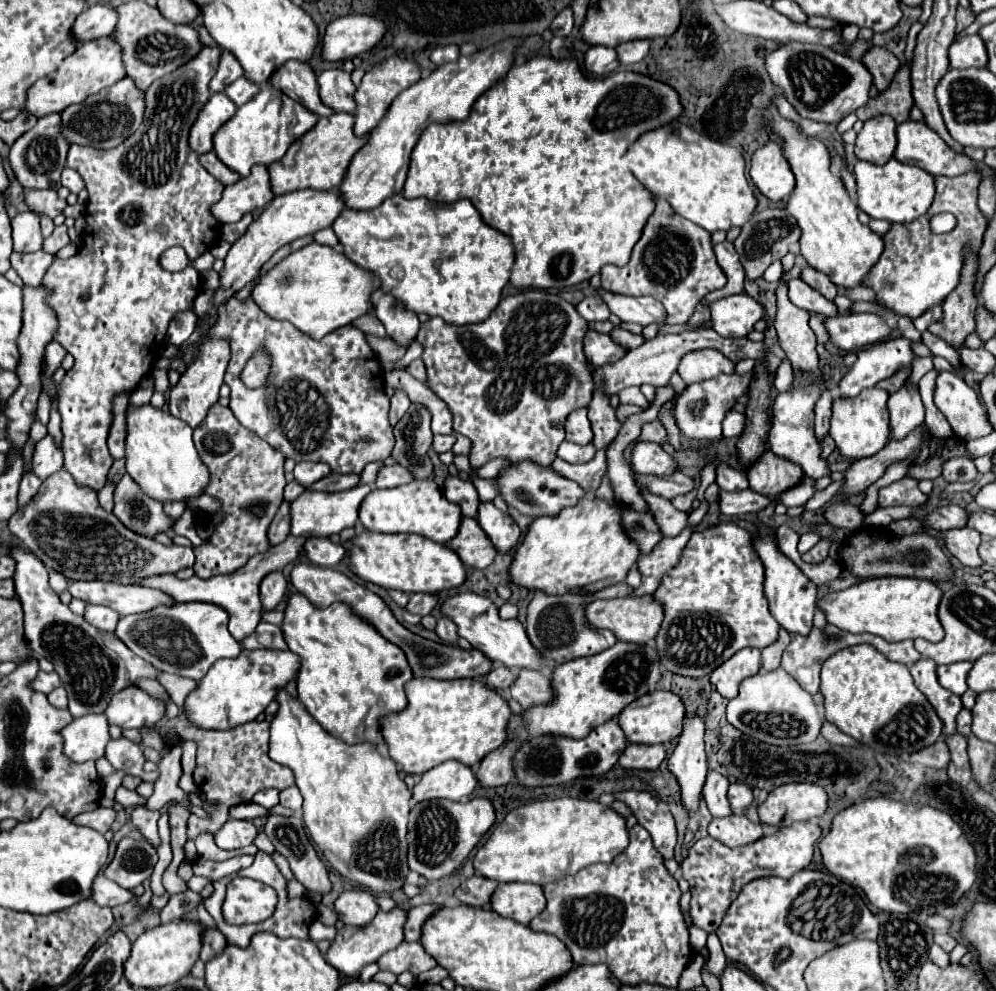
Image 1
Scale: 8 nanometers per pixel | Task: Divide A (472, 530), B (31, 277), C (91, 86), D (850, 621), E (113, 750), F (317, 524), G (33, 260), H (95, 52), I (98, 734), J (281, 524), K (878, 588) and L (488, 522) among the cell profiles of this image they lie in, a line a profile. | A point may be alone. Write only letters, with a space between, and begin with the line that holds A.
A
B G
C H
D K
E
F
I
J
L

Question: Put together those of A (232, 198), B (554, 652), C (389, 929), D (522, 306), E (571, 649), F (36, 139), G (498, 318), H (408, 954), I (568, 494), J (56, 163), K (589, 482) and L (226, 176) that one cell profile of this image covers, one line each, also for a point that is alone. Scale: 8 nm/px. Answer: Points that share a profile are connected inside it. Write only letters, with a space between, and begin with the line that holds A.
A
B E
C
D G
F J
H
I
K
L

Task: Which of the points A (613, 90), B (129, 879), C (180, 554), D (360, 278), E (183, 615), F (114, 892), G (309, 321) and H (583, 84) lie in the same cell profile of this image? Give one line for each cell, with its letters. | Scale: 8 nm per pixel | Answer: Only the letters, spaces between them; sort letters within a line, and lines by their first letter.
A H
B
C
D G
E
F

